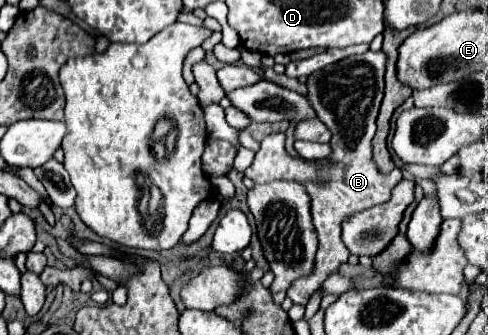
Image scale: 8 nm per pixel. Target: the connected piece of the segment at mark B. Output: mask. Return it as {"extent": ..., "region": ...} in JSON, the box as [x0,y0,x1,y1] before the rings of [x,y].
{"extent":[245,51,403,305],"region":[[[367,51],[363,55],[347,57],[319,73],[313,73],[307,81],[311,105],[331,131],[331,155],[327,157],[327,167],[317,167],[313,161],[291,159],[285,151],[285,133],[273,133],[261,141],[261,149],[255,155],[253,165],[245,171],[245,177],[255,183],[267,181],[297,181],[311,197],[311,217],[317,231],[319,247],[315,253],[315,267],[309,275],[299,277],[287,289],[287,297],[297,305],[307,305],[311,295],[321,287],[321,283],[337,273],[339,265],[349,259],[347,247],[341,241],[341,223],[345,217],[369,209],[373,205],[385,203],[391,197],[393,187],[403,179],[399,169],[391,173],[381,173],[371,157],[367,157],[367,139],[375,135],[375,119],[383,99],[383,75],[385,75],[385,53]]]}

